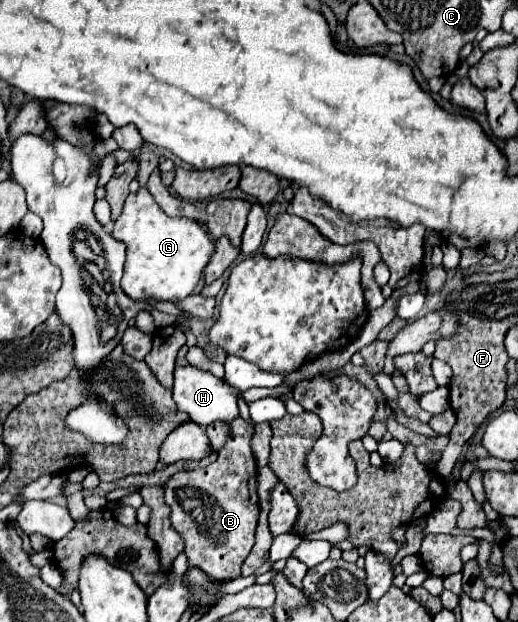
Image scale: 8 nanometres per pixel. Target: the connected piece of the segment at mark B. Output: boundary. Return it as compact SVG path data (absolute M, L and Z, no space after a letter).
M237 416L229 424L231 436L219 450L217 462L191 472L177 472L165 484L165 502L171 508L171 524L185 540L189 568L203 570L215 582L235 580L241 564L255 544L259 518L257 464L251 452L253 424Z

